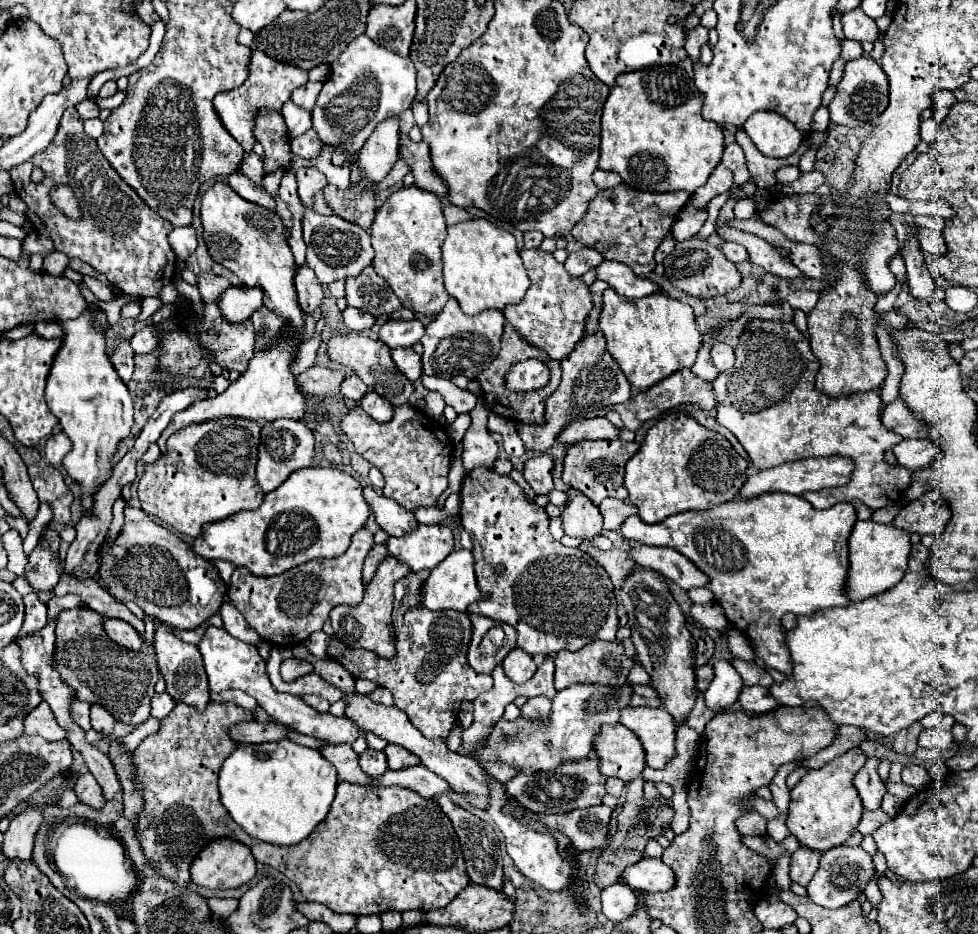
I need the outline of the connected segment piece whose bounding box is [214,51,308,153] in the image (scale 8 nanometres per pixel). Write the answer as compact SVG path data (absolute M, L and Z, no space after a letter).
M254 51L248 63L248 79L230 91L222 91L214 97L214 109L218 111L224 127L230 131L230 135L244 147L246 153L252 153L254 143L258 141L254 137L254 117L260 109L270 111L282 111L282 105L290 99L292 91L308 83L308 71L294 65L274 60L262 51Z

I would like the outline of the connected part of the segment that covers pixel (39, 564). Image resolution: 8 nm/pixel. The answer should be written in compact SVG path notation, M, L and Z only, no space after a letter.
M48 527L46 529L46 539L50 541L48 549L34 549L34 553L28 557L28 567L24 573L24 579L32 585L32 589L38 591L54 591L58 583L58 563L56 563L56 553L58 553L58 543L60 537Z

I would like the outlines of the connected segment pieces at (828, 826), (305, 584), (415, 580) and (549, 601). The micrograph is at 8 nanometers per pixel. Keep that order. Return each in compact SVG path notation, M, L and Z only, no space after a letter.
M850 749L842 757L826 763L822 769L808 771L798 785L790 791L790 811L788 811L788 829L800 841L800 845L810 847L814 851L828 851L832 847L842 845L856 831L864 807L854 787L854 775L866 763L864 751Z
M360 529L352 541L350 547L344 555L340 557L332 557L332 559L312 559L304 565L298 565L282 575L274 575L274 577L256 577L250 571L234 571L232 573L232 585L228 589L228 597L232 601L232 605L236 605L236 609L244 615L244 619L250 623L252 629L256 629L256 633L266 639L272 645L296 645L306 641L314 631L320 631L324 621L328 619L330 611L336 605L358 605L362 601L364 595L364 583L362 583L362 561L366 557L366 553L370 551L370 547L374 545L372 533L368 529Z
M430 571L410 573L394 585L394 633L396 633L396 657L384 659L372 651L352 649L332 637L328 653L340 661L356 679L370 679L394 695L394 705L404 711L412 725L416 725L426 737L448 741L456 727L456 715L460 703L476 699L492 689L492 677L474 673L468 665L468 647L472 639L472 621L468 613L458 611L430 611L420 601L422 583Z
M474 467L466 473L460 491L460 519L472 537L474 571L482 597L470 605L468 613L508 623L518 631L518 647L536 655L556 655L558 651L578 651L594 639L614 641L618 631L614 587L608 573L584 551L564 547L550 535L550 519L544 507L526 499L524 489L510 477L488 467Z

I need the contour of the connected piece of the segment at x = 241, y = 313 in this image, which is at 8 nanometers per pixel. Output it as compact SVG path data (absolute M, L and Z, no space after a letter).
M230 287L222 293L218 307L228 323L238 325L262 307L262 291L254 287Z

